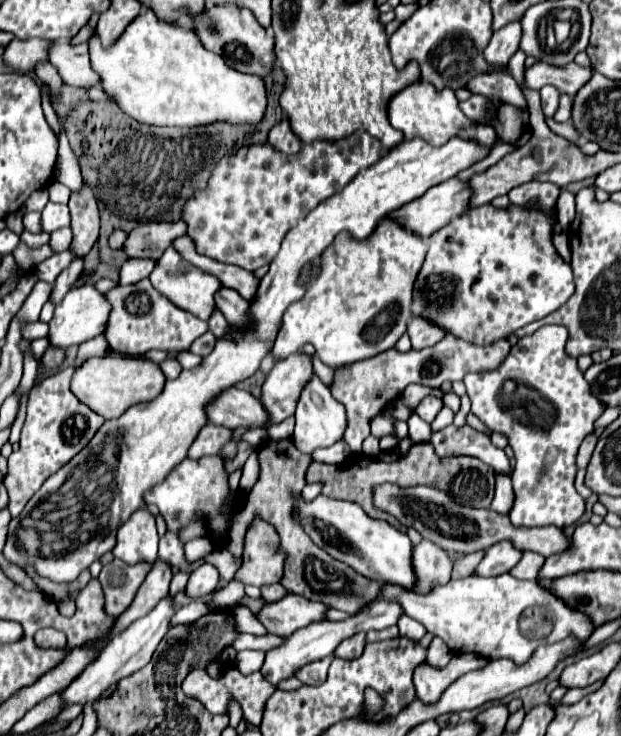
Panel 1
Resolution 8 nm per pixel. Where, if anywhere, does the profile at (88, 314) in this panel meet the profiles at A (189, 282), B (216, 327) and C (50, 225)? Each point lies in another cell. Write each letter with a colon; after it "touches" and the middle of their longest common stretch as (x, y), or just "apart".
A: apart
B: apart
C: apart

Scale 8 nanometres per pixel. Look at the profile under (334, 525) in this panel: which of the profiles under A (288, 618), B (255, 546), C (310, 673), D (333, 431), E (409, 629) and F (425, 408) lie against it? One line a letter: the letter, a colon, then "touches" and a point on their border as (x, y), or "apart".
A: apart
B: apart
C: apart
D: apart
E: apart
F: apart

